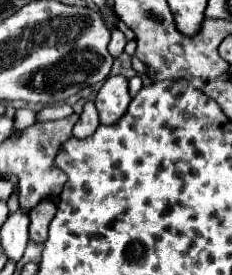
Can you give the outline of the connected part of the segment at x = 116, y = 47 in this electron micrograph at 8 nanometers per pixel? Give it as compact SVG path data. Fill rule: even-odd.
M113 27L111 29L111 43L109 43L109 53L113 55L113 57L119 57L119 53L125 49L125 45L127 45L127 39L125 39L125 35L117 29L117 27Z

